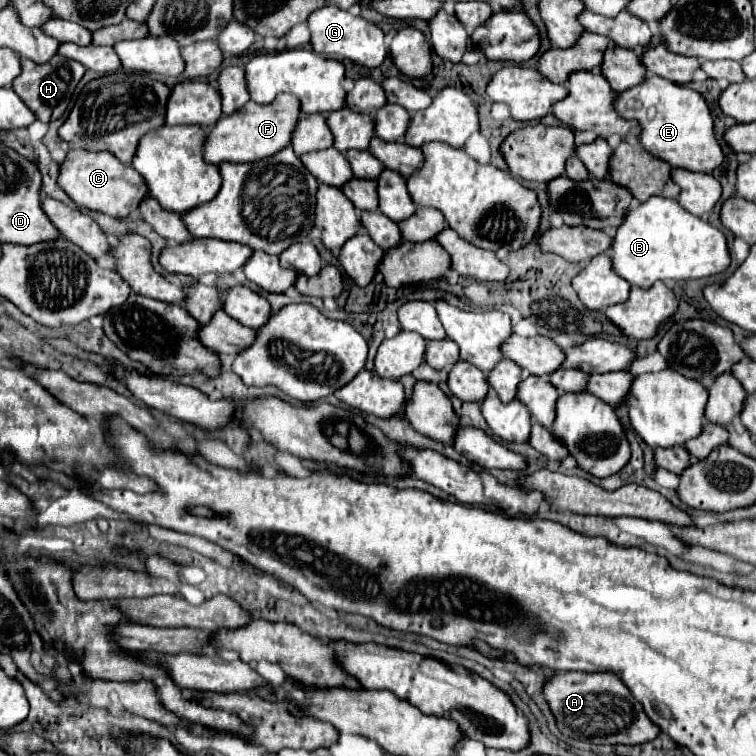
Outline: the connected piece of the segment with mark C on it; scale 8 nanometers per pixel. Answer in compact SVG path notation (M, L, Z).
M70 150L66 154L66 160L60 164L58 186L76 202L76 206L98 210L114 218L126 218L134 208L138 208L140 200L148 194L142 176L132 166L122 164L110 152Z

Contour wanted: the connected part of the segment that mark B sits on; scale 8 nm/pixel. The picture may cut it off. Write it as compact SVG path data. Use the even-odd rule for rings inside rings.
M652 196L646 202L632 204L626 210L626 218L616 230L616 236L612 240L612 268L618 276L622 276L632 286L650 288L656 280L694 280L694 278L708 278L722 270L726 270L730 264L730 254L726 246L724 234L710 226L708 222L700 220L698 216L686 212L674 198L662 198Z

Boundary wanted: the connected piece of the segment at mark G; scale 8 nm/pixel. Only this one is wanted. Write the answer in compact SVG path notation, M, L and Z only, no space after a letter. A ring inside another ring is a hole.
M326 4L324 8L320 8L318 12L312 12L308 16L308 30L312 34L312 38L310 38L312 50L318 52L320 56L340 58L340 60L346 58L360 66L376 68L384 62L384 58L388 54L384 32L376 24L372 24L360 16L354 16L348 10L334 8L332 4Z

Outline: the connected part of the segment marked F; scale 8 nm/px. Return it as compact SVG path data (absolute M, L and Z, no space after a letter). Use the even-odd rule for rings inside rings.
M290 94L278 96L274 104L254 104L248 100L238 112L220 118L204 140L204 160L210 164L220 162L256 162L272 156L290 144L290 134L300 116L300 100Z

